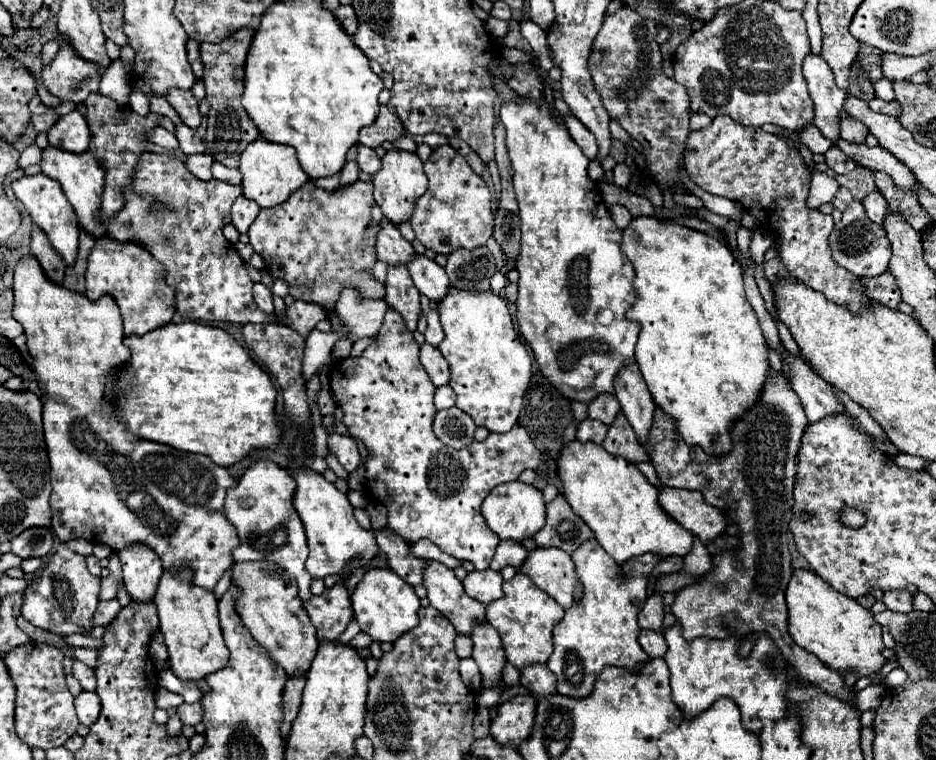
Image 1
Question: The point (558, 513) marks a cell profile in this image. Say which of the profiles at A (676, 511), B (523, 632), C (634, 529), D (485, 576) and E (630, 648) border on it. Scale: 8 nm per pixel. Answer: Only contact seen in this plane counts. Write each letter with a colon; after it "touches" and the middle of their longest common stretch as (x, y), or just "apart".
A: apart
B: apart
C: touches (578, 515)
D: apart
E: touches (580, 544)

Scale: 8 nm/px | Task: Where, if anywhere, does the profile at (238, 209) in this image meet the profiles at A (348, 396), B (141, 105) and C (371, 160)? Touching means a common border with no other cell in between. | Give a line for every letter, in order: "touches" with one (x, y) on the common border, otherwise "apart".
A: apart
B: apart
C: apart

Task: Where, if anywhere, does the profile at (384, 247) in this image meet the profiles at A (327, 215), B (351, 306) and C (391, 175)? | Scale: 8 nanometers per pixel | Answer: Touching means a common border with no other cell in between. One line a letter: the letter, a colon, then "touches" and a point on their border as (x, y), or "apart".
A: touches (375, 242)
B: apart
C: touches (390, 222)

